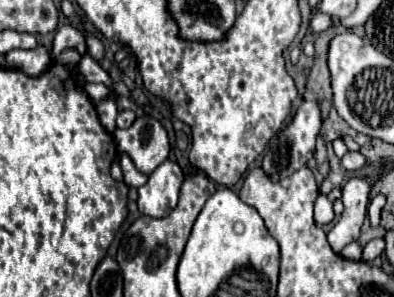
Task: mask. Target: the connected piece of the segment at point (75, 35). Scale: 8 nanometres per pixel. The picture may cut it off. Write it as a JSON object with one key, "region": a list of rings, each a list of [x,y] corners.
{"region":[[[64,25],[56,31],[56,39],[54,39],[54,47],[52,47],[52,57],[58,55],[60,51],[68,49],[68,47],[76,47],[80,53],[86,51],[86,43],[84,43],[84,37],[78,29],[70,27],[70,25]]]}

